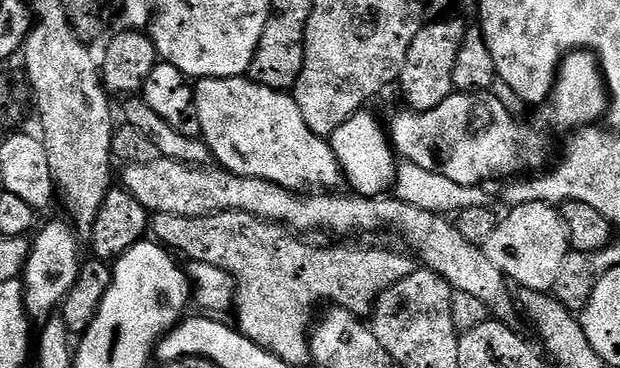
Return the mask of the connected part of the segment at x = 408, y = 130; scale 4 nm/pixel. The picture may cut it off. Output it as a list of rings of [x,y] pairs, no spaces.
[[[453,92],[438,108],[430,112],[403,112],[390,122],[390,141],[399,157],[406,162],[418,164],[418,168],[427,168],[429,172],[438,172],[454,184],[479,186],[488,184],[491,178],[511,179],[519,170],[529,166],[529,171],[537,171],[539,164],[548,150],[548,142],[540,134],[531,134],[524,126],[516,123],[517,115],[508,110],[490,92],[482,94],[461,94]]]

